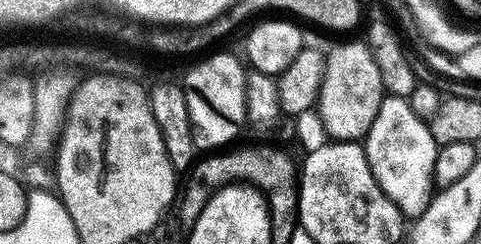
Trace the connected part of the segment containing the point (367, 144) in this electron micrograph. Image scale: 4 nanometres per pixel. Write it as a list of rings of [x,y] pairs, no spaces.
[[[385,96],[362,144],[370,163],[370,171],[384,194],[400,208],[405,218],[420,217],[434,196],[432,171],[438,146],[428,129],[428,121],[414,115],[411,104],[405,98]]]

